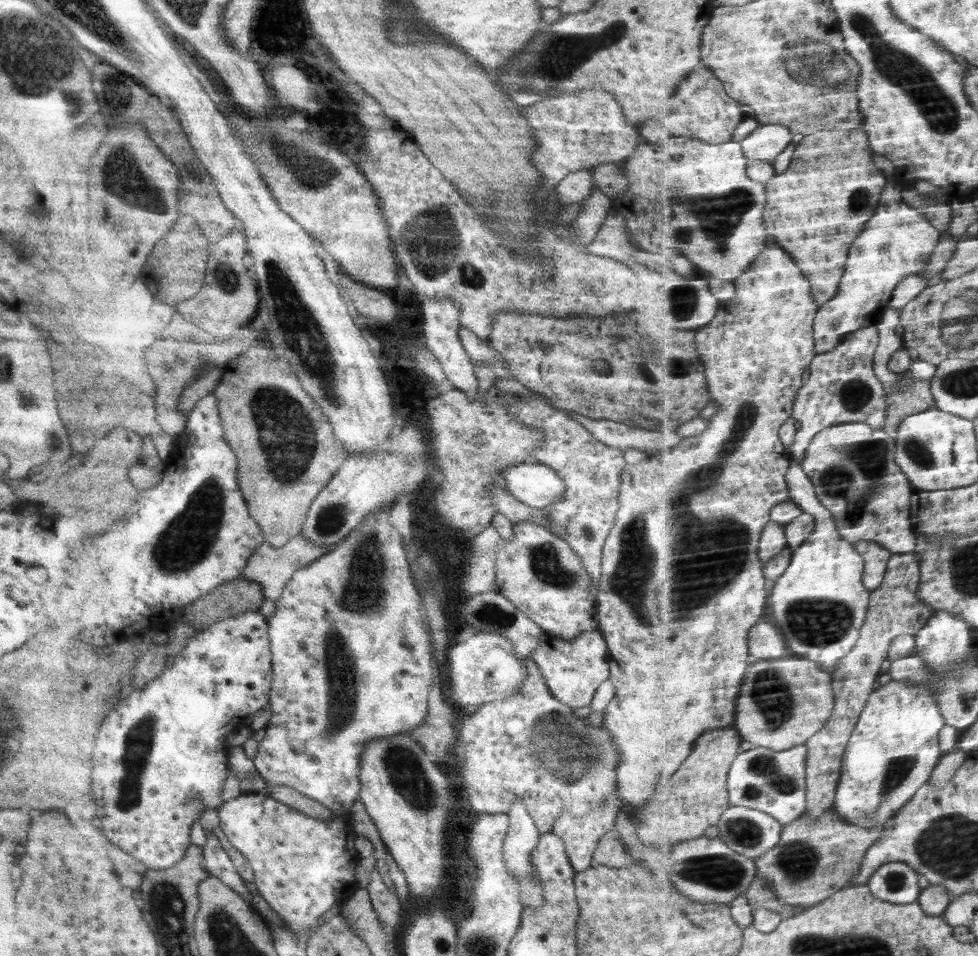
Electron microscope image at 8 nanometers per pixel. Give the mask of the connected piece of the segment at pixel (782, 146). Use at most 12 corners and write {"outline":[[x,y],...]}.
{"outline":[[761,125],[741,143],[750,160],[775,161],[794,140],[784,125]]}

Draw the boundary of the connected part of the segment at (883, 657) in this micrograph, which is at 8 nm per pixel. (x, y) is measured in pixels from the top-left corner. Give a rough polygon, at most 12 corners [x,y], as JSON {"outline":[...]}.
{"outline":[[893,554],[810,748],[808,815],[832,809],[843,759],[889,648],[937,615],[921,556]]}

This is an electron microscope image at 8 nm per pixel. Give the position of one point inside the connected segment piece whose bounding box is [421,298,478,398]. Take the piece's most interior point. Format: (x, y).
(440, 327)

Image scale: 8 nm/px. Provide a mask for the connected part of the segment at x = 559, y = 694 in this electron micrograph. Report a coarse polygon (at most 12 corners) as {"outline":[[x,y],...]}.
{"outline":[[601,631],[545,633],[529,656],[562,704],[590,705],[609,679]]}

